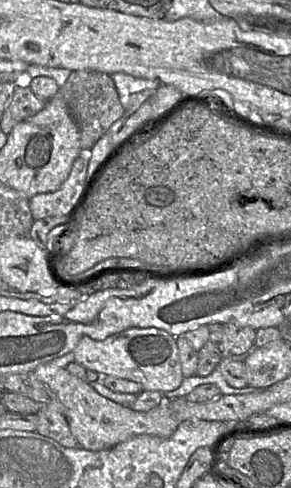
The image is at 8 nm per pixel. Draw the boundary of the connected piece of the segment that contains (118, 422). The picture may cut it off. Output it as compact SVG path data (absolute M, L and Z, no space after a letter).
M51 362L39 365L33 373L63 404L70 430L83 449L94 452L108 450L141 435L166 439L170 438L179 426L179 420L171 410L171 399L164 399L164 394L157 408L149 412L137 412L105 398L92 385L70 374L66 368L57 367Z

